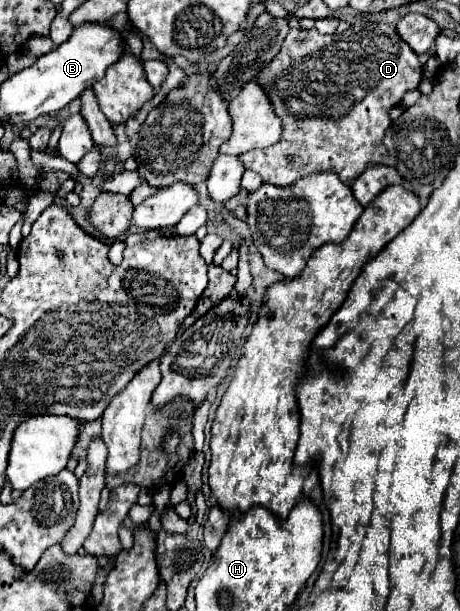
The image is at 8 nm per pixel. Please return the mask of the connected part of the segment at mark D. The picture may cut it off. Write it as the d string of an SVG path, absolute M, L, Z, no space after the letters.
M363 22L355 24L343 34L323 36L317 30L293 28L277 58L261 70L257 82L269 94L277 116L283 120L283 136L267 150L253 150L241 154L245 170L253 170L263 178L263 184L289 186L303 176L317 172L335 172L343 184L351 186L361 172L371 164L395 166L395 160L385 152L383 136L391 124L389 110L401 102L407 90L419 88L423 80L423 66L417 54L397 36L393 24Z

